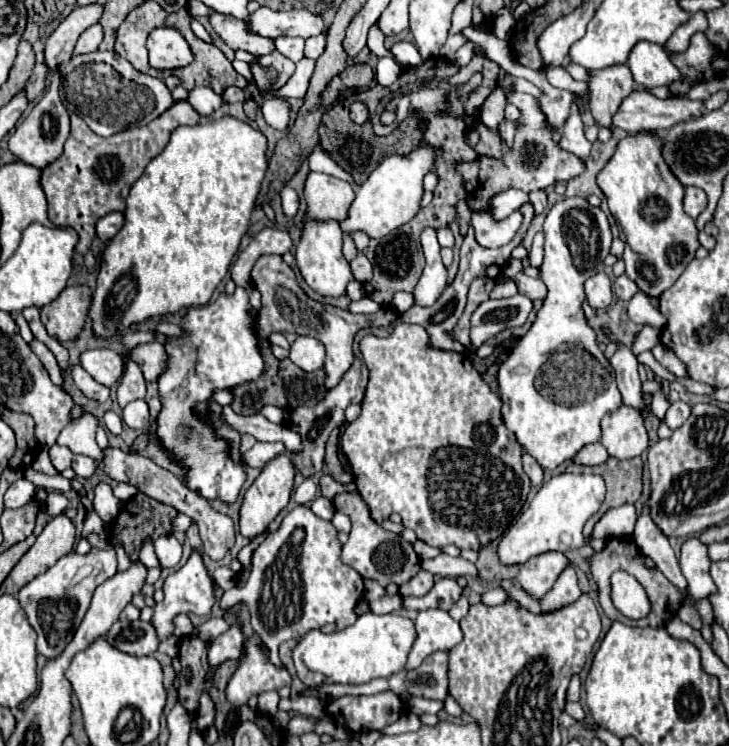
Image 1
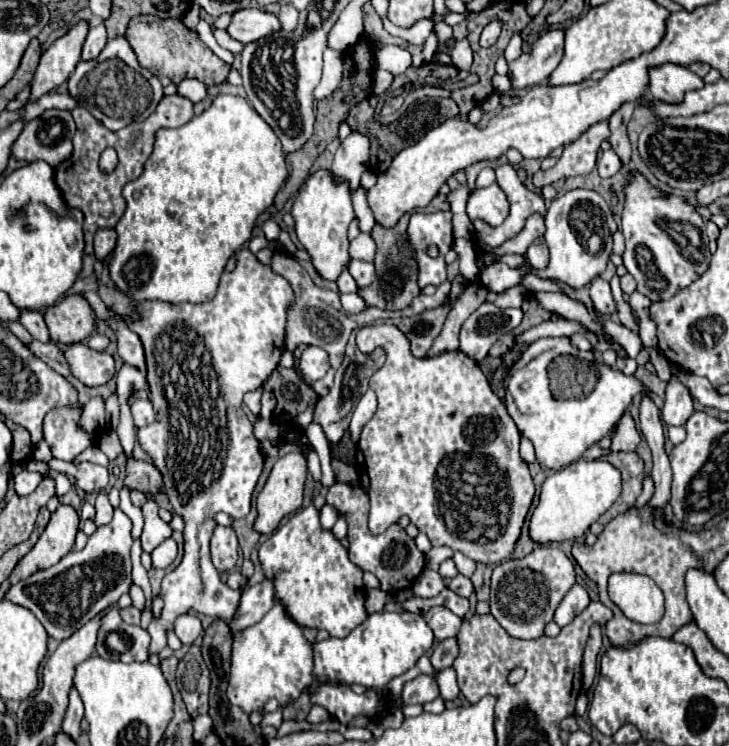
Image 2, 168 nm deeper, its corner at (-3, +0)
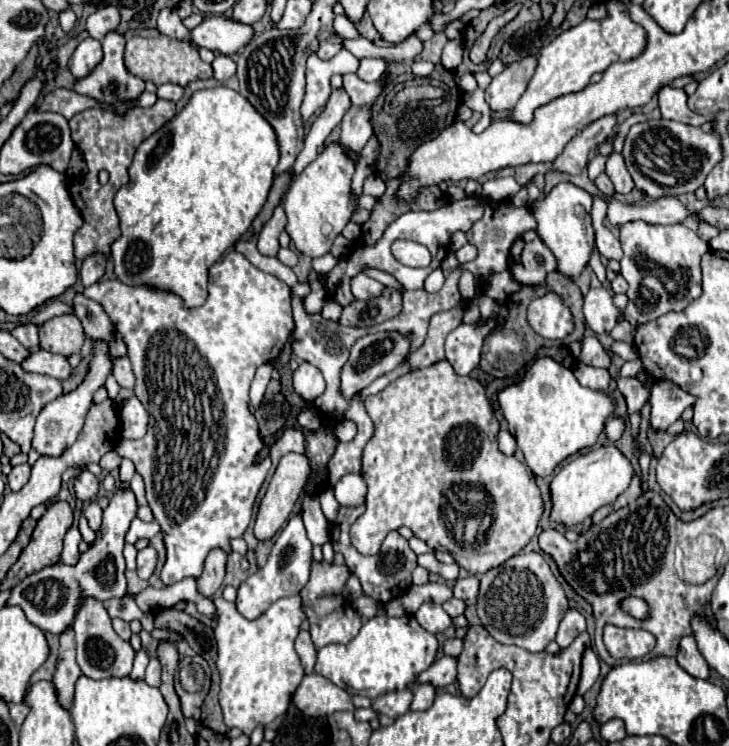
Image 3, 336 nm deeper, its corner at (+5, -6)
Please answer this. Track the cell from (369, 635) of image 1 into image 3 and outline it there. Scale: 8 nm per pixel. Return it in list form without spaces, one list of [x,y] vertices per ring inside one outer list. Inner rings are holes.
[[[378,614],[366,620],[358,636],[350,644],[330,644],[318,652],[316,672],[346,688],[350,694],[368,696],[374,700],[380,694],[406,690],[416,684],[420,672],[430,668],[438,654],[438,640],[428,630],[420,628],[414,616],[388,618]]]

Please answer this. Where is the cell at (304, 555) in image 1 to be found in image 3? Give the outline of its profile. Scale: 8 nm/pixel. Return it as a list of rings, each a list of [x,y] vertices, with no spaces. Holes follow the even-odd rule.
[[[314,562],[312,564],[310,580],[304,586],[304,590],[300,592],[300,596],[302,596],[304,612],[310,620],[310,634],[312,634],[316,650],[320,650],[328,644],[334,644],[334,642],[346,642],[348,644],[358,634],[358,630],[362,626],[360,614],[342,596],[342,588],[344,588],[348,576],[350,576],[350,570],[346,566],[326,564],[326,562]]]

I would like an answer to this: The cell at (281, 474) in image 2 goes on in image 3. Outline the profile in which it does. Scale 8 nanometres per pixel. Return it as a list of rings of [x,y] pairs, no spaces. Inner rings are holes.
[[[290,452],[280,460],[280,464],[278,464],[278,468],[276,468],[276,472],[268,484],[266,496],[258,508],[258,516],[256,516],[256,524],[254,524],[254,536],[258,540],[270,540],[282,528],[282,524],[290,518],[292,508],[294,508],[296,500],[300,498],[300,494],[308,482],[308,476],[310,476],[310,462],[308,462],[306,454]]]

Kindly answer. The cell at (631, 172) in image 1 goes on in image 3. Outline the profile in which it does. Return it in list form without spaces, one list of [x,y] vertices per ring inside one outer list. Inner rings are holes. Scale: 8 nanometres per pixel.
[[[630,222],[620,228],[620,242],[624,250],[620,274],[630,284],[624,316],[632,326],[646,324],[668,312],[682,312],[700,296],[700,258],[710,246],[700,240],[696,232],[688,230],[684,224],[652,226],[646,222]]]

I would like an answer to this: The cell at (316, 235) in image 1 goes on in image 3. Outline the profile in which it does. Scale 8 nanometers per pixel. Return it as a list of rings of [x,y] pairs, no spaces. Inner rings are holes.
[[[340,142],[326,144],[314,162],[310,162],[304,172],[290,184],[286,196],[284,196],[284,210],[288,216],[286,232],[290,234],[296,248],[310,256],[322,256],[330,252],[334,236],[342,232],[342,228],[350,222],[350,216],[356,208],[356,196],[352,194],[352,176],[354,176],[356,164],[348,156],[348,150]],[[322,224],[330,224],[332,232],[322,234]]]

